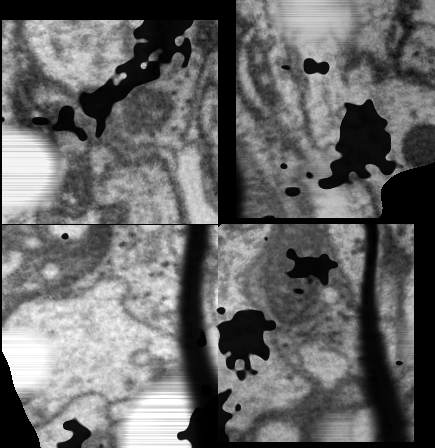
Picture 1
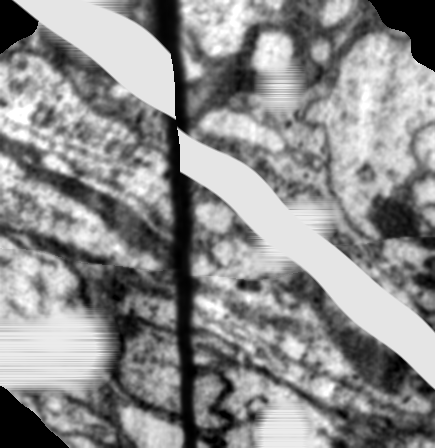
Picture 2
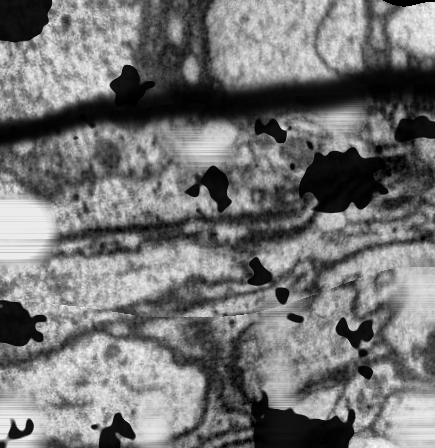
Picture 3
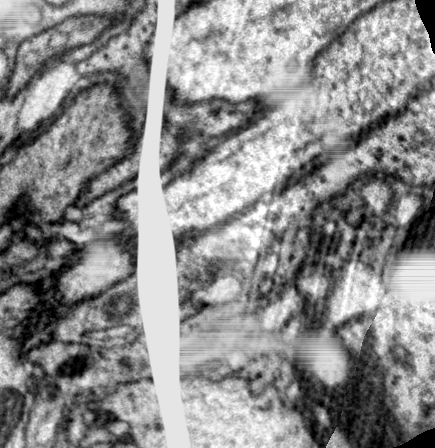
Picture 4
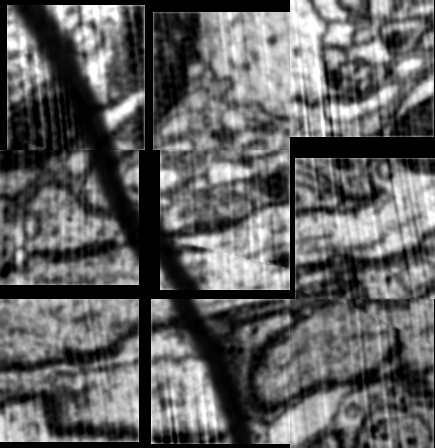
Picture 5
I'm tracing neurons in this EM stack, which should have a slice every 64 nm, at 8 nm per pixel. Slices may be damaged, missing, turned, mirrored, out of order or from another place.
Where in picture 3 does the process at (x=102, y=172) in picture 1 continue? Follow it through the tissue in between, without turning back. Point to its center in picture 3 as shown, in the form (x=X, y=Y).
(x=279, y=356)

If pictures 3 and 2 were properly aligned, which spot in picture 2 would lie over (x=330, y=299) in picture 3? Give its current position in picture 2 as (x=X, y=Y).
(x=215, y=374)

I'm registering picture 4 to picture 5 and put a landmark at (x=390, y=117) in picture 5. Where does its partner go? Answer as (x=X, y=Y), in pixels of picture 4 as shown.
(x=34, y=408)

